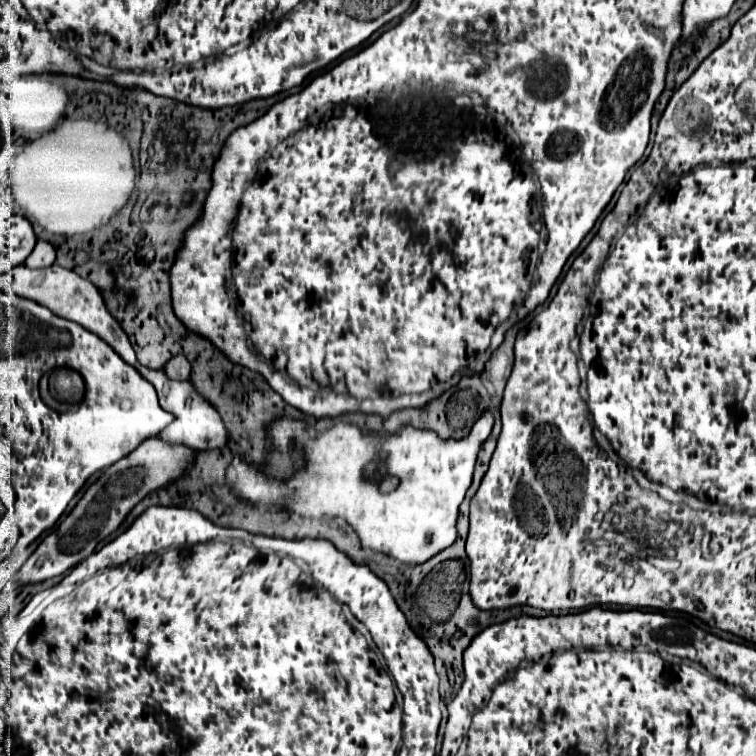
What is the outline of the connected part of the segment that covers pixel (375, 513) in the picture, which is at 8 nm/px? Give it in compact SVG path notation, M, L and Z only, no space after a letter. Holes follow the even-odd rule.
M485 411L469 437L459 441L443 441L433 431L419 431L413 427L407 427L393 436L363 434L353 424L337 422L327 431L319 432L304 421L279 417L269 425L273 447L277 451L287 451L287 445L294 443L303 455L305 469L299 471L291 481L283 483L269 479L259 465L239 463L229 467L227 485L237 489L237 495L265 509L285 507L299 513L302 518L310 519L343 517L349 525L353 525L363 545L387 553L399 561L423 563L441 549L449 547L457 537L455 521L459 505L471 485L479 447L489 437L493 421L493 413ZM375 441L377 447L373 447ZM379 453L389 455L387 469L401 479L401 485L393 493L379 493L379 479L367 483L361 477L365 455L367 459L373 459Z

